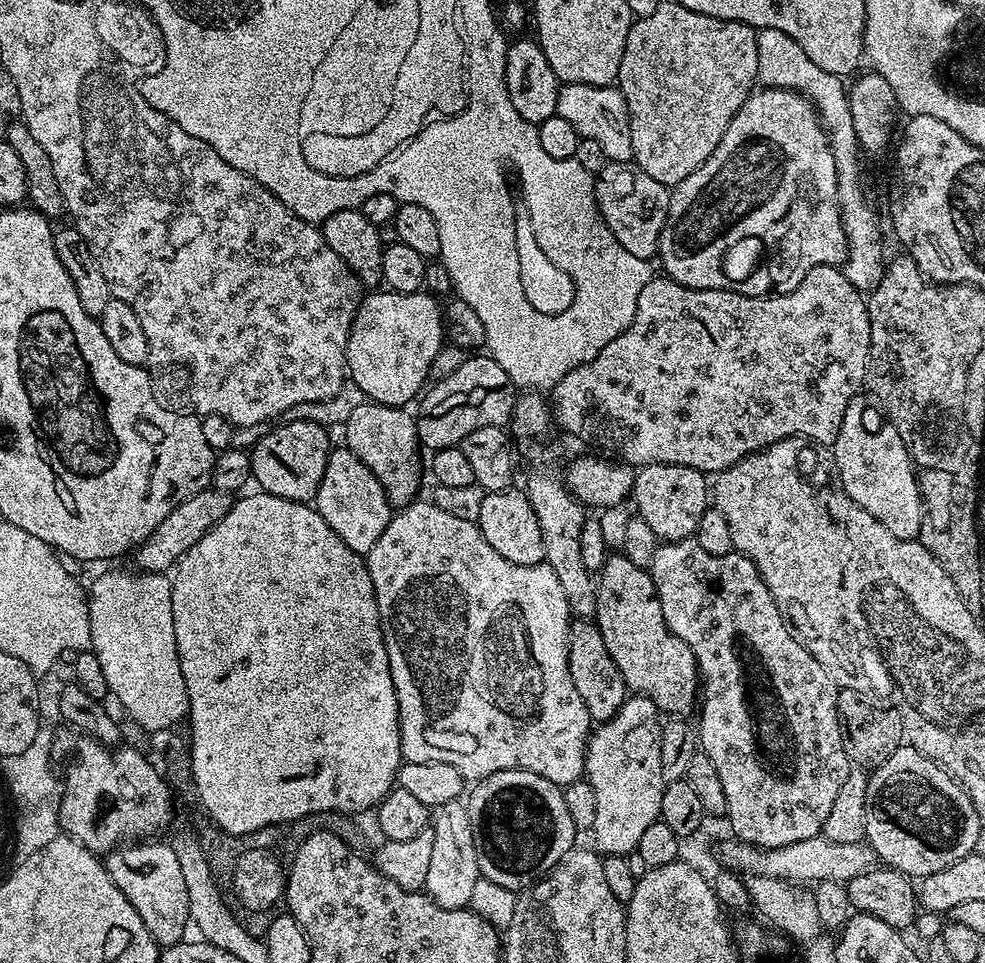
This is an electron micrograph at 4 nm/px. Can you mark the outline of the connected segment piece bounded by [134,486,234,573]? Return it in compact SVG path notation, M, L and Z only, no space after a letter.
M211 486L186 497L181 504L174 506L174 510L170 510L170 514L166 514L166 518L162 518L162 522L158 522L158 530L154 530L154 534L150 534L150 538L143 540L139 548L135 549L135 567L145 572L167 573L186 554L186 550L194 546L194 542L202 539L232 509L233 503L233 493Z

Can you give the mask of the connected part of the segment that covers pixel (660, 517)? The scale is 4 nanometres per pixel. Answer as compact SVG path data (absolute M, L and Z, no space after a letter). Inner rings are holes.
M645 464L636 472L631 499L636 500L635 511L654 530L657 541L687 540L695 537L698 522L710 507L710 480L690 466Z

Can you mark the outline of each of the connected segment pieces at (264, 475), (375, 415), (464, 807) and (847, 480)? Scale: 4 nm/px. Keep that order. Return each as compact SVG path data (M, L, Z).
M290 420L269 427L268 433L250 449L251 479L260 483L259 491L287 500L315 501L322 474L326 474L330 451L328 436L329 429L305 420Z
M365 402L358 406L358 410L354 410L354 414L350 414L348 421L342 425L343 432L343 443L371 470L374 478L378 478L389 504L403 506L413 503L417 499L418 493L416 491L420 488L420 452L422 453L422 445L420 436L416 433L416 422L411 411L408 413L408 410L404 408L391 408L385 404Z
M463 799L446 802L435 813L431 827L434 830L434 854L430 858L430 871L426 873L423 891L443 908L468 908L474 886L482 877L467 803Z
M857 398L846 406L846 418L842 418L842 430L834 445L834 455L842 486L848 497L862 510L882 522L890 534L899 540L915 540L920 534L920 523L924 520L924 506L920 498L918 473L908 457L906 446L891 426L871 432L864 425L863 399Z

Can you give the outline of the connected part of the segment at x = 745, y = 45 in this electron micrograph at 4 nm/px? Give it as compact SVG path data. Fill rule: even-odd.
M662 2L654 14L633 19L622 50L618 87L628 107L632 160L654 182L669 186L681 184L714 154L714 146L722 142L722 134L726 134L734 114L738 114L757 87L756 33L757 29L742 21L708 17L675 2Z

